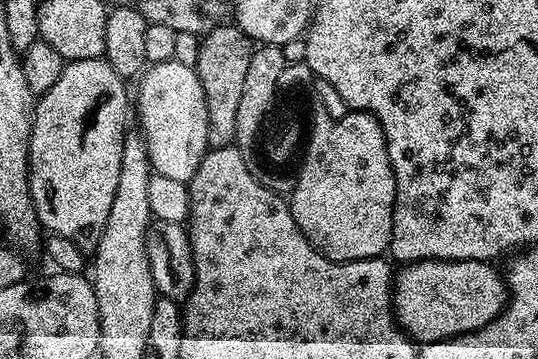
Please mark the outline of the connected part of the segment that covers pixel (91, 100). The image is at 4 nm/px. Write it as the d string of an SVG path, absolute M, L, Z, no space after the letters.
M73 59L65 62L62 77L50 85L45 95L39 96L36 105L36 116L32 118L32 139L28 142L28 187L32 191L32 204L36 207L36 216L40 218L40 226L45 232L61 235L66 241L74 241L85 253L95 252L98 241L102 241L102 229L106 229L106 217L110 217L110 205L114 205L114 193L118 189L118 173L122 169L122 149L129 134L128 111L130 115L130 91L126 88L126 80L113 69L108 60Z

